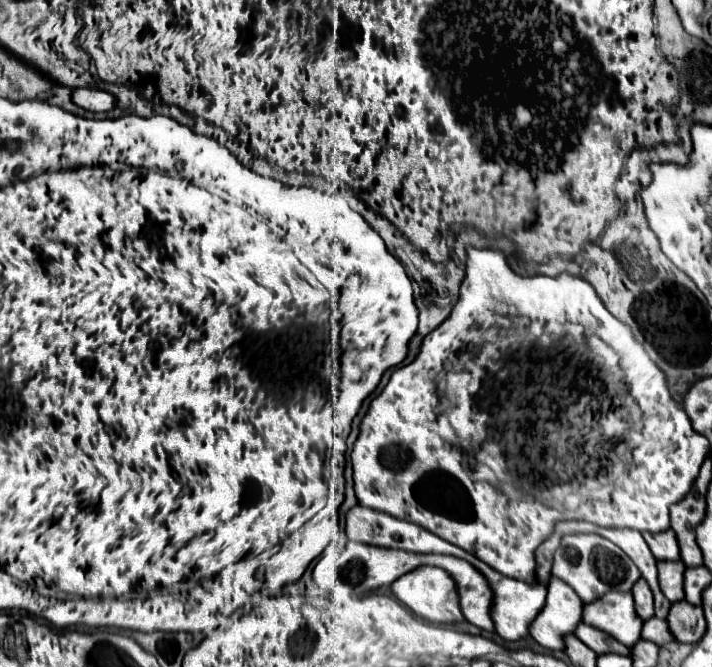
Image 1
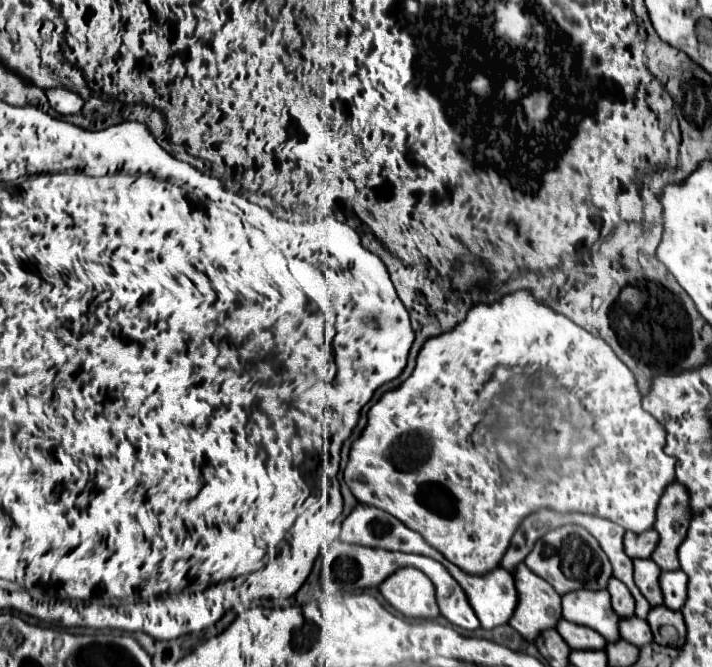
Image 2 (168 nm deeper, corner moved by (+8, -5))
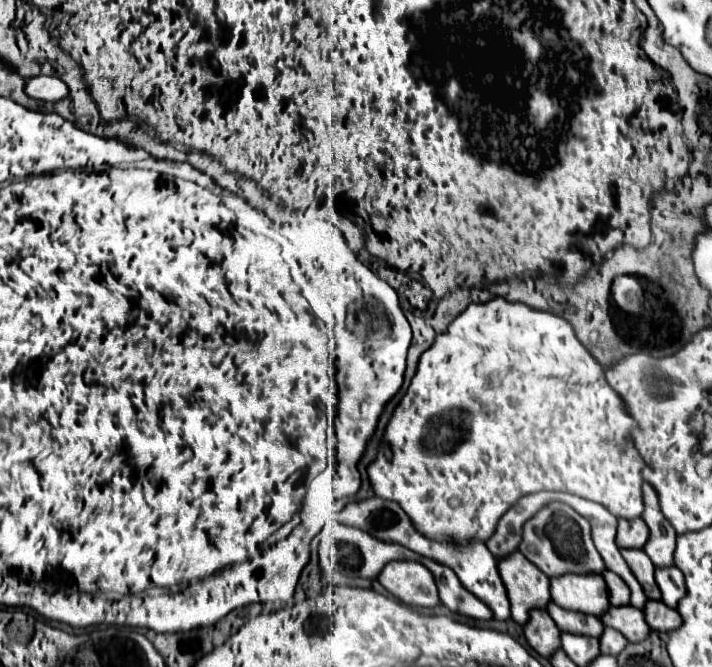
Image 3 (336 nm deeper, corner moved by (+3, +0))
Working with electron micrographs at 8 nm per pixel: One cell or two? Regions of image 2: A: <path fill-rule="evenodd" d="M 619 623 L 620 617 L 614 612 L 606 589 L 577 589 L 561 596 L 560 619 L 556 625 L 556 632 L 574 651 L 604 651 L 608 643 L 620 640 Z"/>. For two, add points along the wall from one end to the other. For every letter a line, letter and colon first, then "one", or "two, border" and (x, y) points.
A: two, border (560, 617), (579, 625), (591, 627), (608, 642)

